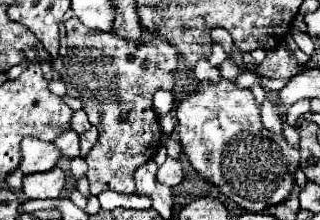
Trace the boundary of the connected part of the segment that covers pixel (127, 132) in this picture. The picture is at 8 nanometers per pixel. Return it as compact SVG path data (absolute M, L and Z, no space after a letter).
M77 17L65 21L65 29L67 55L63 57L61 77L67 85L67 95L83 103L83 111L91 125L99 129L99 141L85 157L91 193L97 195L103 189L133 193L133 171L149 161L161 145L161 127L153 111L153 93L161 87L173 89L179 53L171 43L163 41L163 37L147 35L145 41L125 41L111 33L91 31Z

